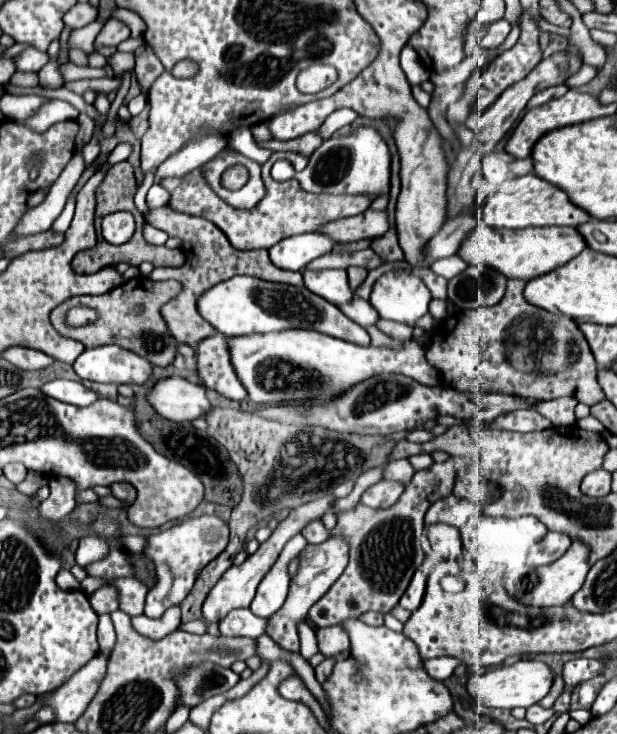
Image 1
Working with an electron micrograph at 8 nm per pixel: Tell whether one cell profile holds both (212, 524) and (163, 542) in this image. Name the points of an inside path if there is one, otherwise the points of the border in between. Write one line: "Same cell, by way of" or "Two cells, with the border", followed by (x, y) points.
Same cell, by way of (187, 534)

